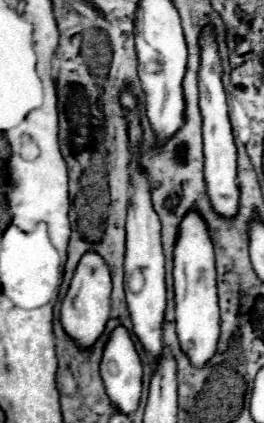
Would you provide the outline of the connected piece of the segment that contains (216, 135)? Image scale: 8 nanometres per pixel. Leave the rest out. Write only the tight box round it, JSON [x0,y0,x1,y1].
[198,26,240,218]

